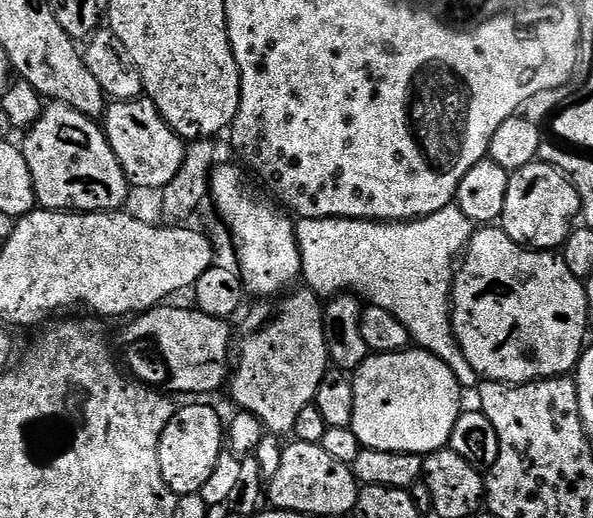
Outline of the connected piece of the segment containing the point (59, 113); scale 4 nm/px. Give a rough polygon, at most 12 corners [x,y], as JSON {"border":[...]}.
{"border":[[50,102],[21,143],[41,209],[100,214],[132,187],[95,119]]}

